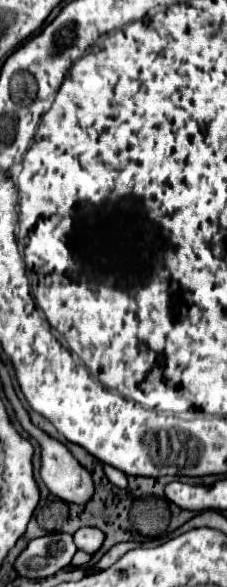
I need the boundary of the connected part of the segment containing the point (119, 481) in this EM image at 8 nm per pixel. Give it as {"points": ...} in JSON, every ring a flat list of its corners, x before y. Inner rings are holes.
{"points":[[104,464,103,467,107,478,112,484,121,489,125,489,128,486,128,480,126,474,124,474,120,470,117,470,116,468,113,468,108,464]]}

